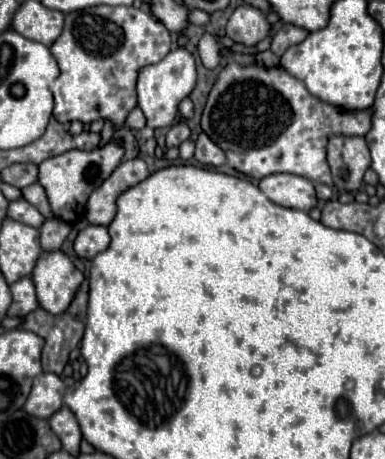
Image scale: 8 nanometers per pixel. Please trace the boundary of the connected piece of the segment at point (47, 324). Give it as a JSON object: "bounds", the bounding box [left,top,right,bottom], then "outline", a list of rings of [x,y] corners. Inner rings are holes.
{"bounds":[21,309,83,373],"outline":[[[35,309],[25,315],[21,329],[39,333],[45,339],[41,363],[43,371],[61,373],[65,363],[69,361],[69,353],[79,345],[83,337],[83,323],[75,321],[69,313],[51,315],[45,309]]]}

